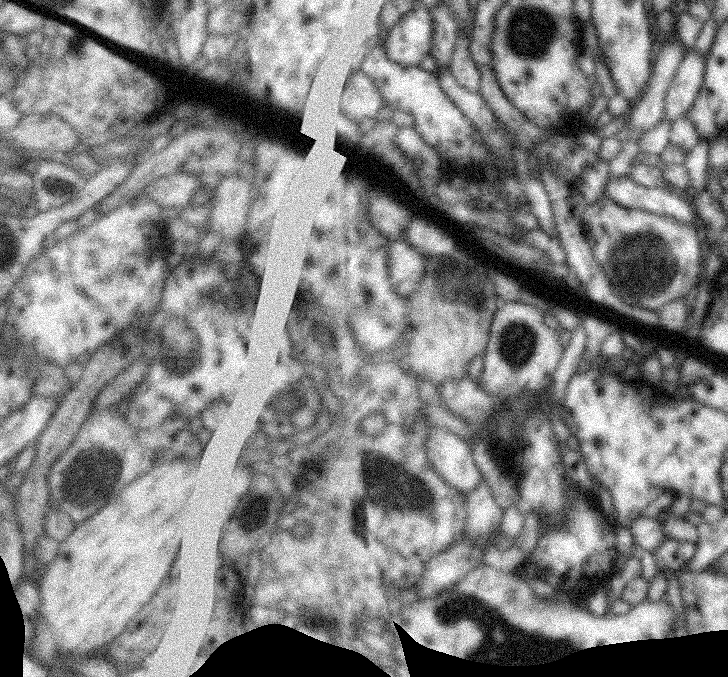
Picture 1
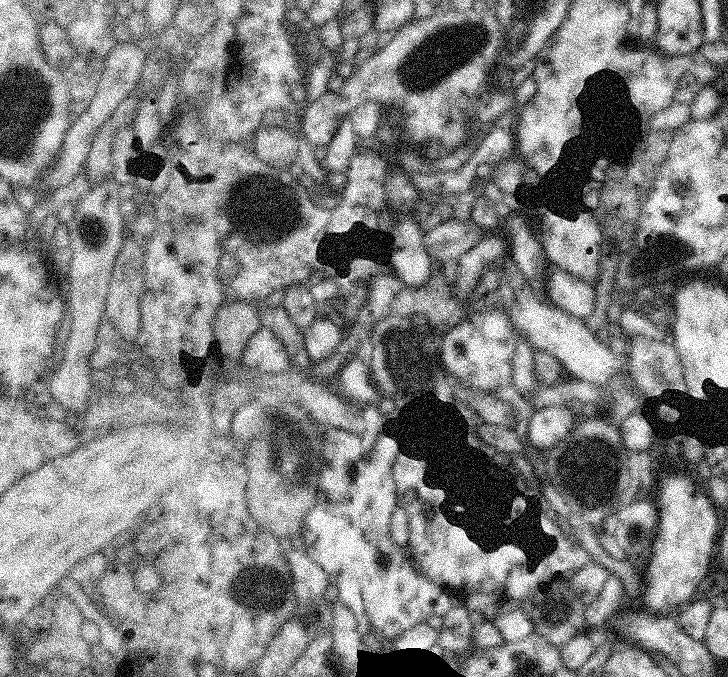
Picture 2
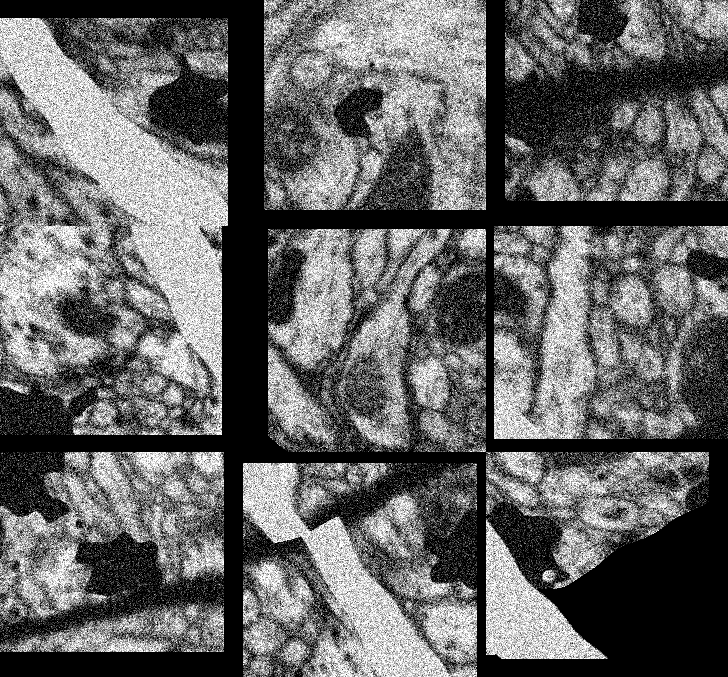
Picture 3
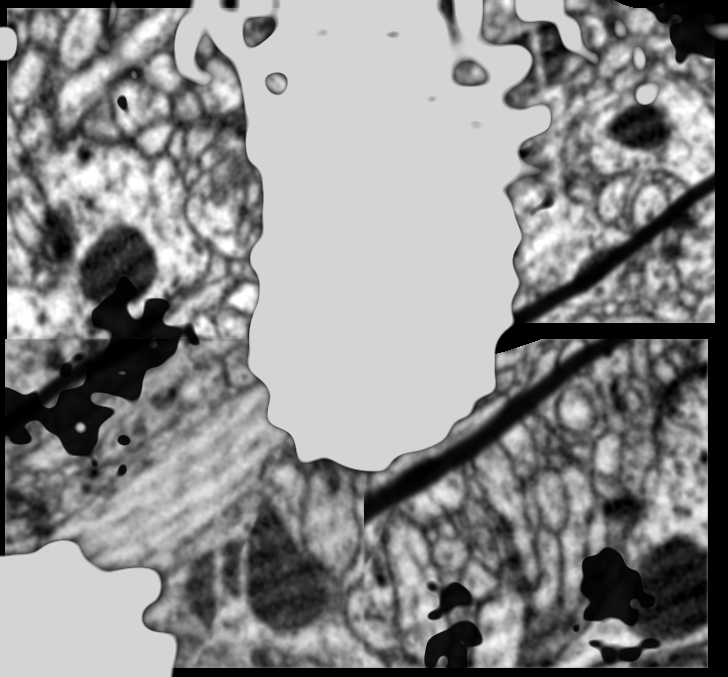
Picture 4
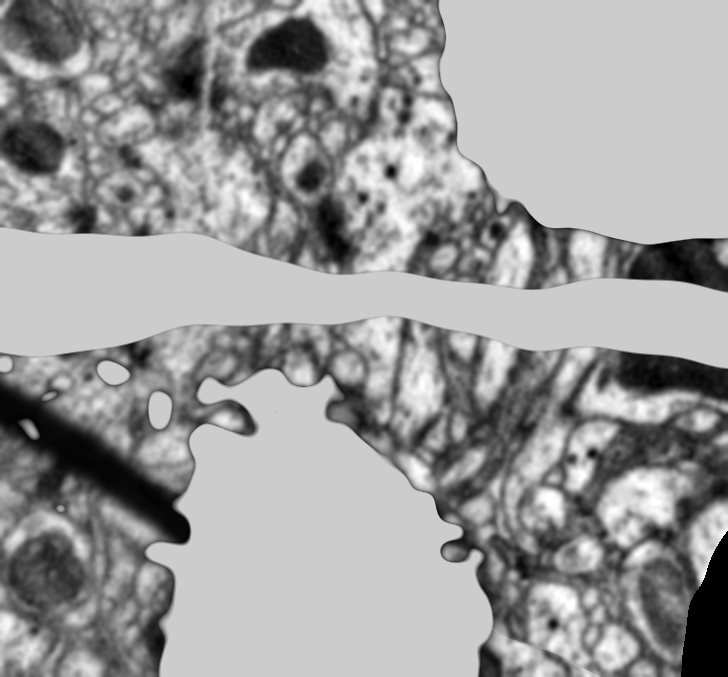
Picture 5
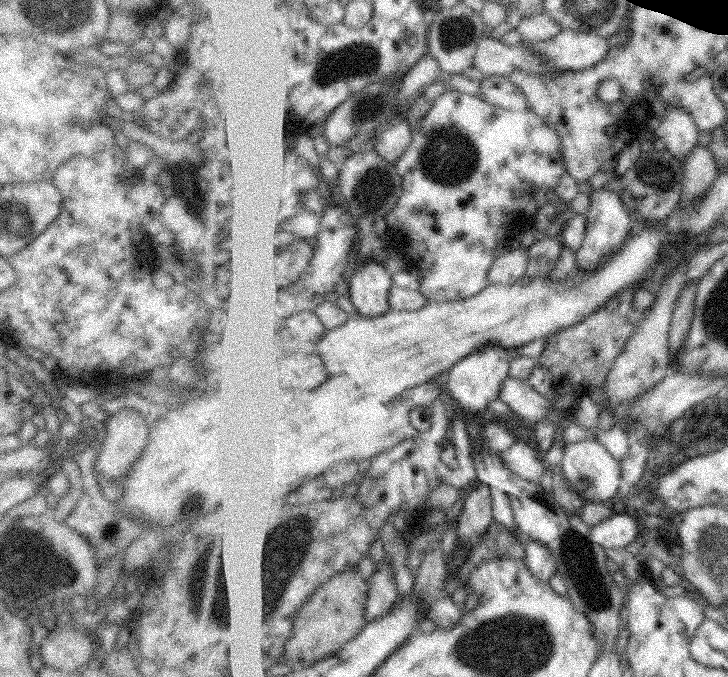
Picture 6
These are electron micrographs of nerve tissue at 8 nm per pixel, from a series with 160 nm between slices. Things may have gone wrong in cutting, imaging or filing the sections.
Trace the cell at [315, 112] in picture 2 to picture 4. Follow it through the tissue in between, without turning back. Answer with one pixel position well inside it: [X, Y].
[651, 209]

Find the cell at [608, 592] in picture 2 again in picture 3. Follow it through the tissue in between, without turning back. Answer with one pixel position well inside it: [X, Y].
[435, 427]

